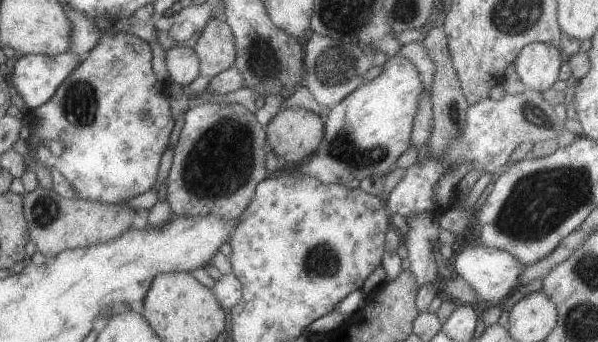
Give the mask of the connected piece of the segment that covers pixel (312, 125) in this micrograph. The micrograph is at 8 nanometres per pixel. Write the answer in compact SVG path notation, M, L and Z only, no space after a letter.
M283 107L265 128L268 148L290 166L306 161L324 140L321 115L305 108Z

